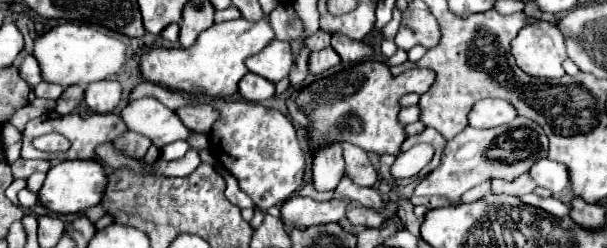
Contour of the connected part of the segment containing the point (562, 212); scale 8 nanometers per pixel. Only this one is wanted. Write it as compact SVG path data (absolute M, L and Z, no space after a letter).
M528 193L528 195L520 197L520 201L532 205L532 207L540 207L540 209L544 209L550 215L556 215L558 219L560 217L566 217L570 213L568 205L564 205L560 199L554 199L554 197L538 197L534 193Z

